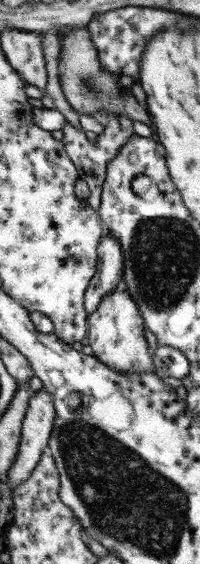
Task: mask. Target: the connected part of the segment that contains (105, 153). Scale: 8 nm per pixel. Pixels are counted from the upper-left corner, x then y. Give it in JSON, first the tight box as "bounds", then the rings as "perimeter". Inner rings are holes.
{"bounds":[61,116,135,209],"perimeter":[[[122,116],[109,119],[105,124],[105,131],[100,135],[99,140],[97,140],[97,144],[88,141],[84,132],[78,132],[78,129],[74,129],[67,120],[62,129],[62,134],[61,141],[64,143],[64,147],[66,147],[66,153],[74,160],[74,165],[78,167],[80,177],[88,183],[91,193],[88,198],[90,205],[93,205],[94,209],[100,209],[108,164],[118,155],[119,149],[124,147],[128,143],[128,140],[135,135],[134,120]]]}

